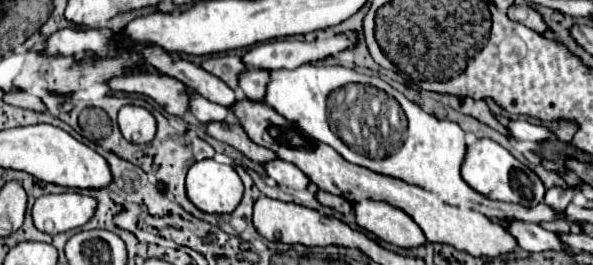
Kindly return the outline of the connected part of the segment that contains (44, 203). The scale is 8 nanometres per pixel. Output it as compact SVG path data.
M79 192L47 194L35 200L33 224L37 230L47 234L59 234L73 228L81 228L95 214L95 198Z

